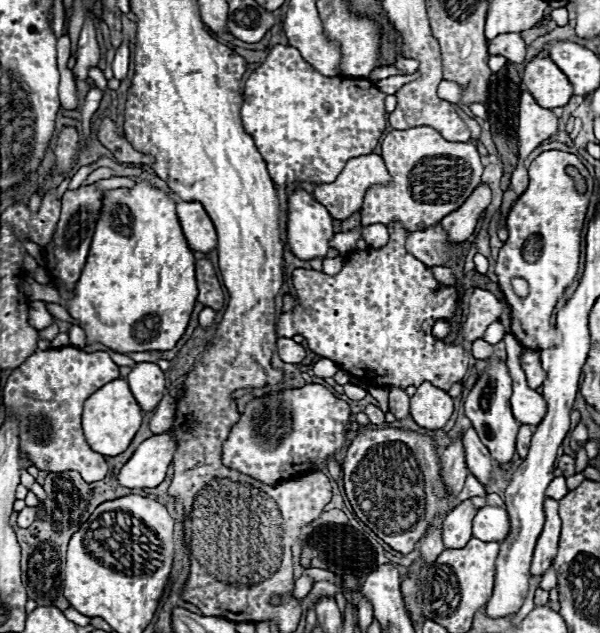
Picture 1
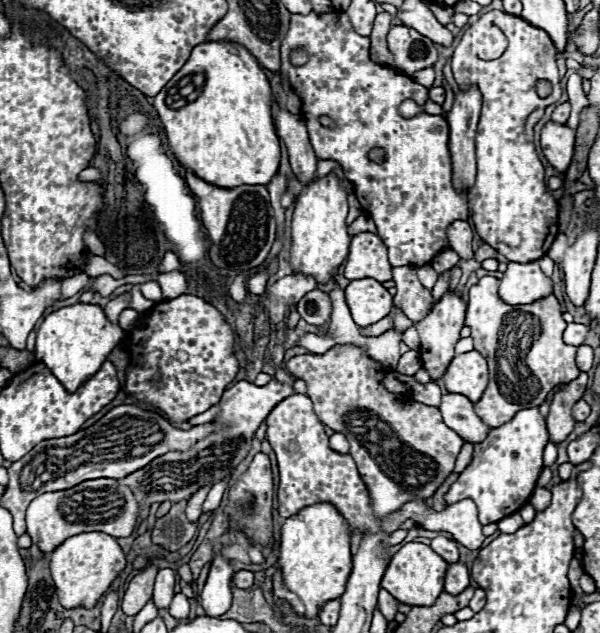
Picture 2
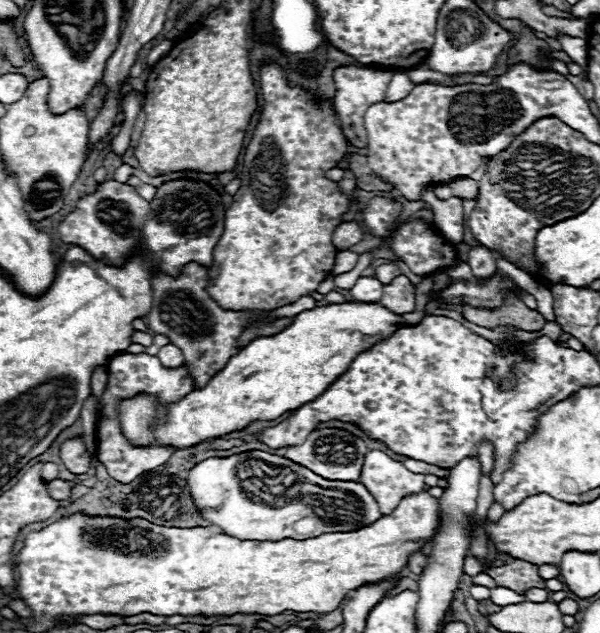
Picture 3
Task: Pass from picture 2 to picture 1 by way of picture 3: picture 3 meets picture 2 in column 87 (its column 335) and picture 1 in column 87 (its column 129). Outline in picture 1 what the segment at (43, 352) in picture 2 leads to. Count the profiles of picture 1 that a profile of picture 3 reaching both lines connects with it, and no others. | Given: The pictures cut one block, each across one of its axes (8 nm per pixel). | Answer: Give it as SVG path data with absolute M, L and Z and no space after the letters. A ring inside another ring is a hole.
M116 378L108 384L104 384L102 388L98 388L84 404L84 414L82 414L82 426L84 426L84 434L88 444L92 446L94 452L102 454L102 456L118 456L122 454L134 434L138 432L140 424L142 424L142 408L138 406L138 402L134 400L128 382L122 378Z

